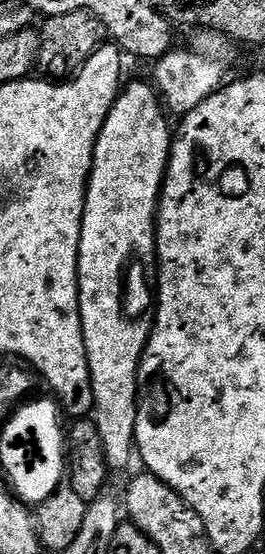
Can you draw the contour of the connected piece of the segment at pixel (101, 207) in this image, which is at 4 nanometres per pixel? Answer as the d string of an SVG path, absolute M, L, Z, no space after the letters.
M150 83L131 84L122 89L115 98L115 105L109 110L109 114L103 123L101 134L95 143L95 153L91 163L91 176L87 180L87 197L83 203L83 225L81 226L81 242L79 243L79 313L81 314L81 326L85 338L85 350L89 358L89 374L93 382L93 394L95 395L95 407L93 419L97 430L101 434L101 442L105 450L108 469L123 468L130 462L131 456L136 455L135 427L137 426L137 410L139 409L139 363L143 360L143 351L147 340L151 336L151 327L155 324L155 310L153 307L153 281L157 276L157 257L155 255L155 222L159 211L159 196L163 192L163 180L167 176L167 163L171 157L171 142L173 128L167 125L168 117L165 115L161 97Z

